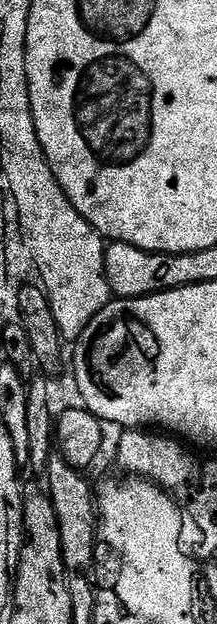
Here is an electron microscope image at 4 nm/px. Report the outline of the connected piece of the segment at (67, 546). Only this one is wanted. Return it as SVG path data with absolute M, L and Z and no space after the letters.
M51 457L45 470L45 490L57 513L57 525L63 546L63 565L68 572L83 571L92 566L95 558L97 538L97 503L93 498L93 487L82 479L80 472L70 467L61 457Z

